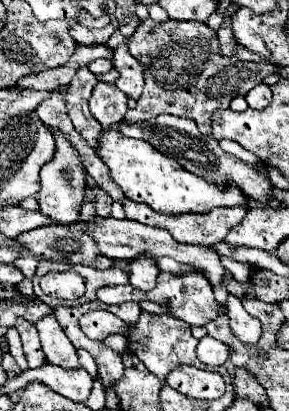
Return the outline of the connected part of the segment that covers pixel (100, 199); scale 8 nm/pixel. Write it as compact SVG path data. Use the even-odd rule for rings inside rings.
M87 187L85 191L84 202L92 201L95 206L95 214L101 217L108 217L112 206L112 199L101 188L95 189Z

